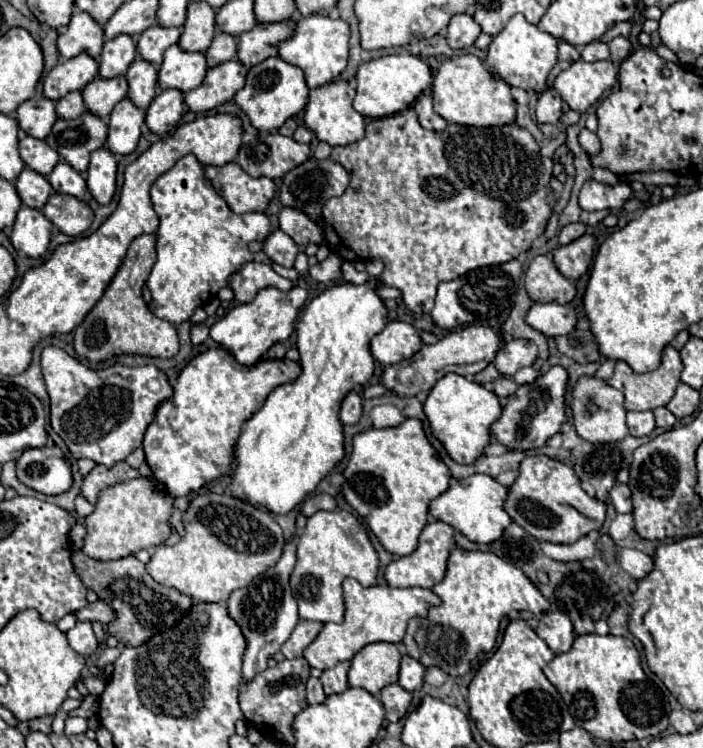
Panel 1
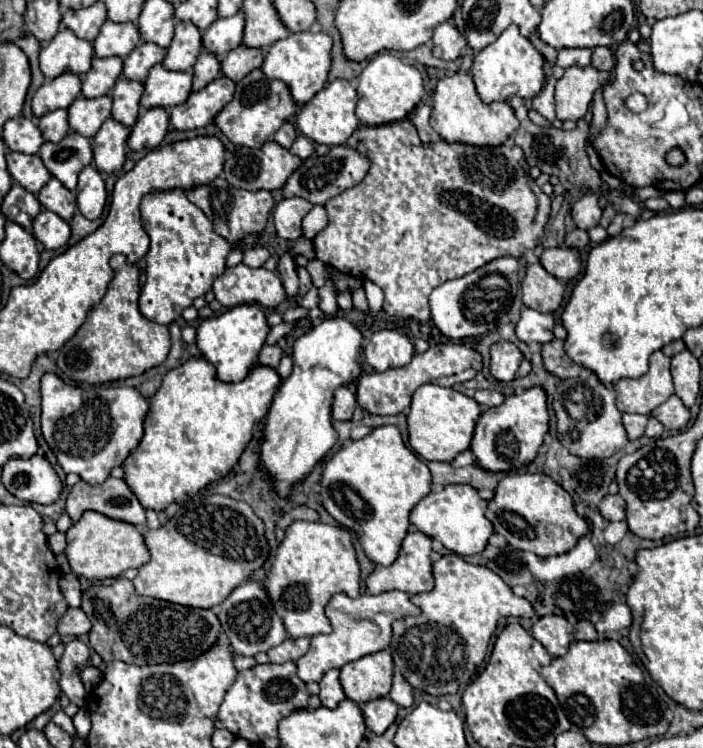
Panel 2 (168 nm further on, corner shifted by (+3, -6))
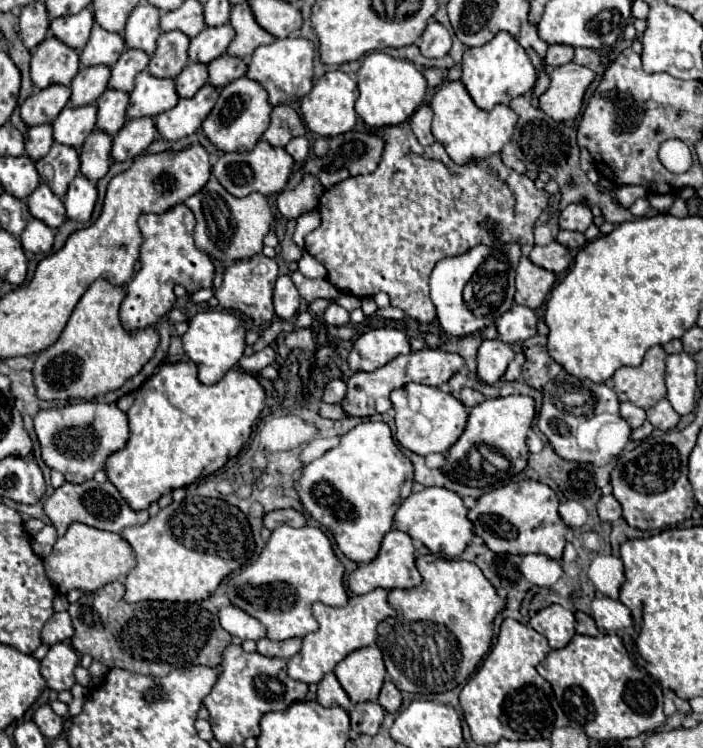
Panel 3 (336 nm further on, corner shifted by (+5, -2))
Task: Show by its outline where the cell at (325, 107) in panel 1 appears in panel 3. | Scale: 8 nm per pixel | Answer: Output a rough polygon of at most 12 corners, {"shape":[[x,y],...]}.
{"shape":[[327,72],[301,100],[301,118],[319,136],[353,130],[357,84]]}

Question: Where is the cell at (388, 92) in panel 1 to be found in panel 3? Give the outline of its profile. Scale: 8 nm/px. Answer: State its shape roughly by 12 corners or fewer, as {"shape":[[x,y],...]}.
{"shape":[[367,54],[355,112],[371,128],[407,122],[427,80],[413,62]]}

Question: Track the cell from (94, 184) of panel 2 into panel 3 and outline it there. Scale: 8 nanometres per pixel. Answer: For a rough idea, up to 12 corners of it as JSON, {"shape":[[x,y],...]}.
{"shape":[[77,174],[65,196],[67,218],[87,222],[97,202],[95,184]]}

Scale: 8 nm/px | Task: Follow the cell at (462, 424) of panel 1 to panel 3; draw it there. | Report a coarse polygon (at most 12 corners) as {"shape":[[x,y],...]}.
{"shape":[[411,382],[391,392],[397,442],[447,452],[469,412],[455,396]]}

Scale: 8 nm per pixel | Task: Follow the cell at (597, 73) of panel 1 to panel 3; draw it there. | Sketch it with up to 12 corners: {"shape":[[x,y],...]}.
{"shape":[[575,62],[555,68],[541,110],[573,120],[595,74]]}

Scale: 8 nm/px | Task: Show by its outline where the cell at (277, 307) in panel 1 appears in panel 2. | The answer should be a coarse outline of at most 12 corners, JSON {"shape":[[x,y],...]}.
{"shape":[[241,304],[197,328],[221,382],[241,382],[269,334],[265,312]]}

